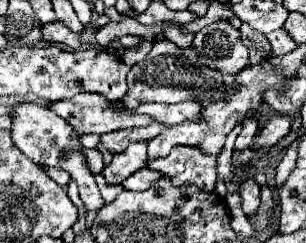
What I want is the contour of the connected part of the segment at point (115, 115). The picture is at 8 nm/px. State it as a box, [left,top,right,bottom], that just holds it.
[49,93,153,137]

